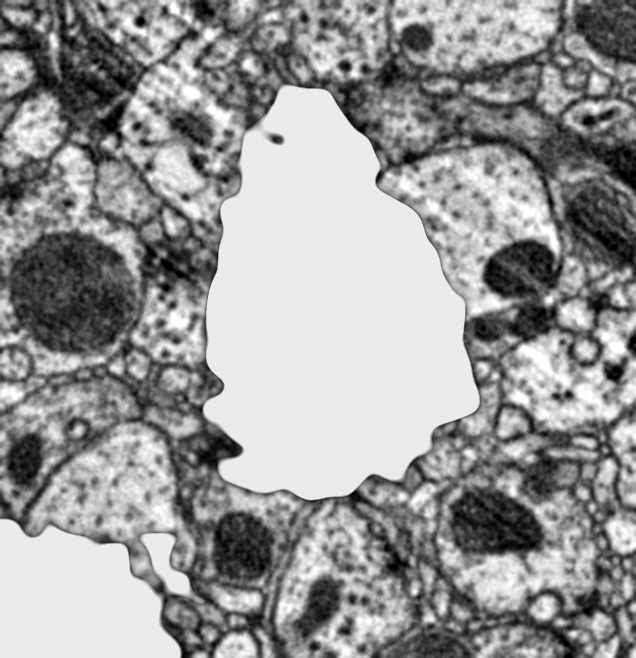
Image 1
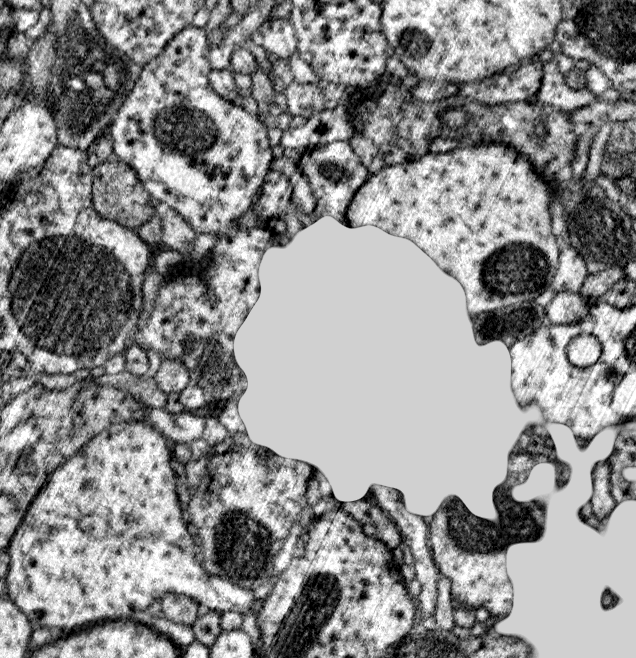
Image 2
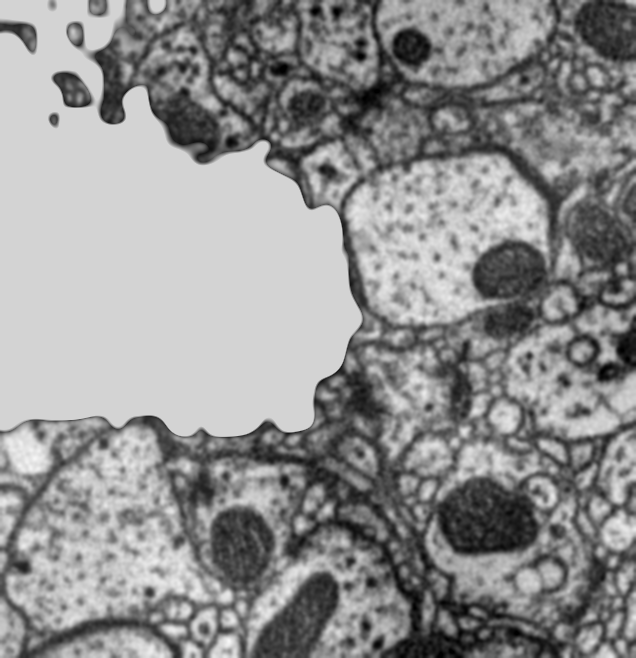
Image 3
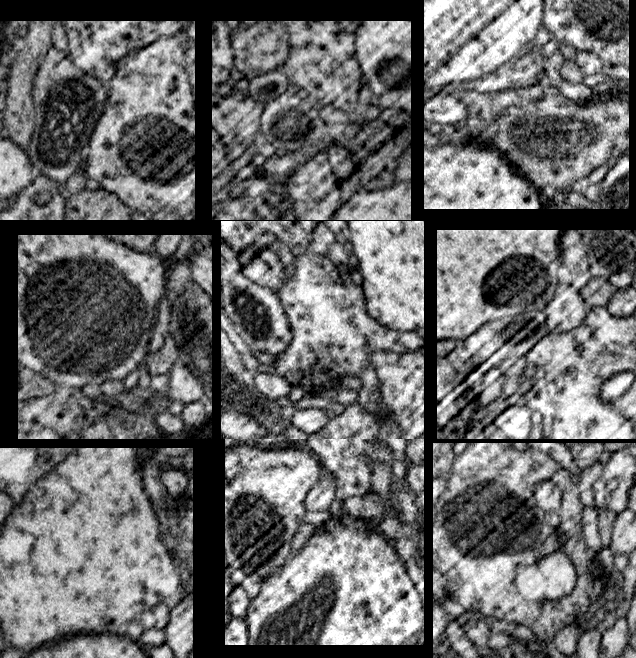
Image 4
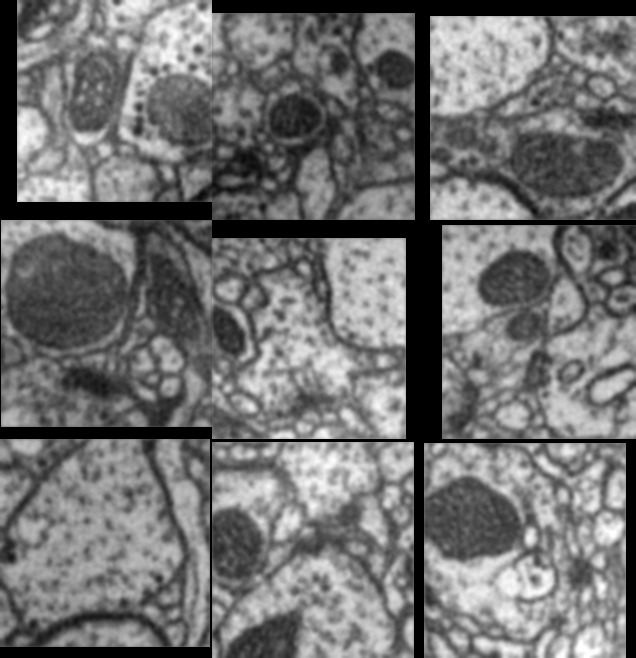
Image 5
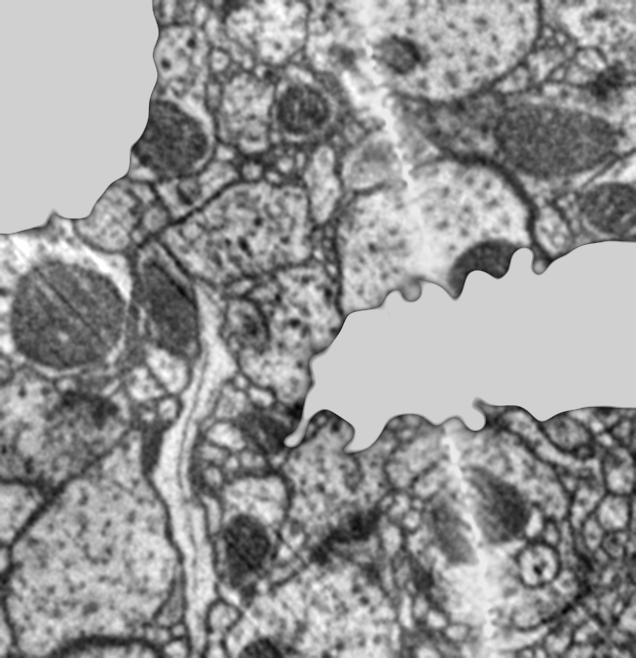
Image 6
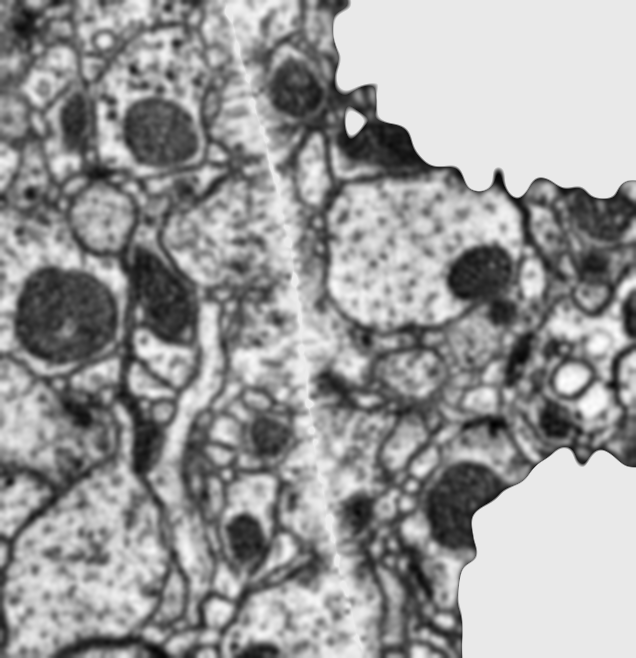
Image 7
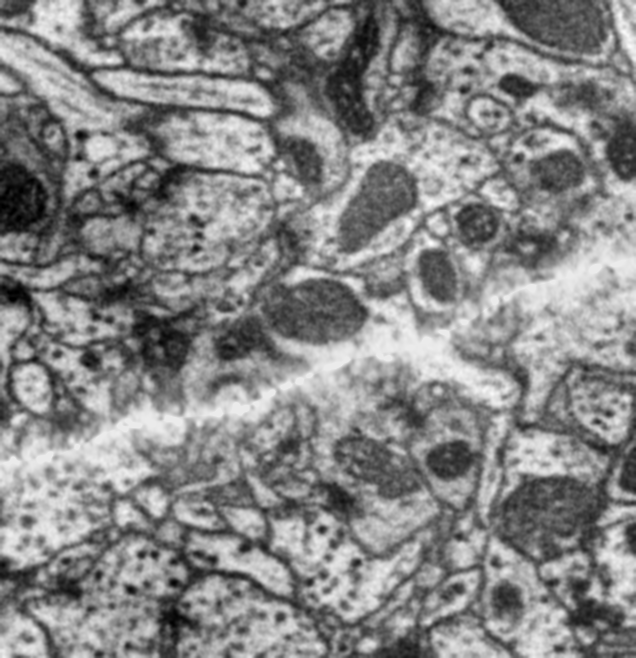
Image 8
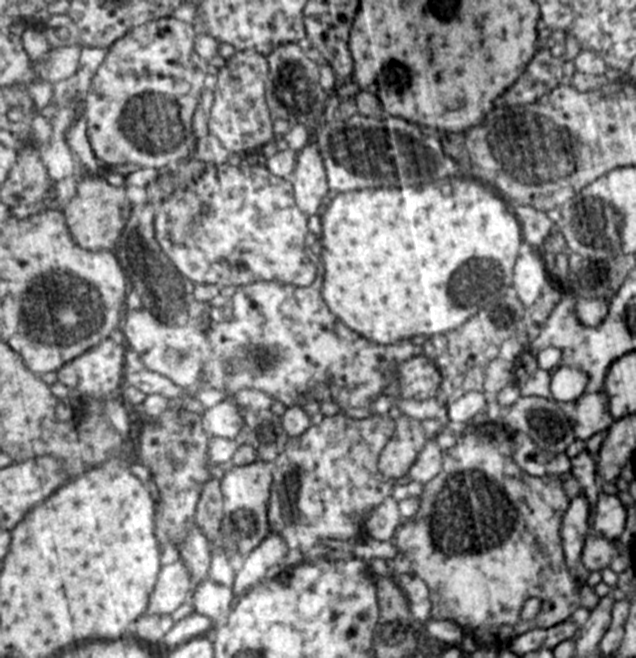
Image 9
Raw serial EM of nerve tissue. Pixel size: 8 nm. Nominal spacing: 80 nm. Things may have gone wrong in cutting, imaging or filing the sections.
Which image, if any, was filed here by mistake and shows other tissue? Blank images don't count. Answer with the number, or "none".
8

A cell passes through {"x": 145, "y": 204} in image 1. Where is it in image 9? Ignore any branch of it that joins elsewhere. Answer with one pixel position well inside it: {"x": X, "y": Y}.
{"x": 99, "y": 214}

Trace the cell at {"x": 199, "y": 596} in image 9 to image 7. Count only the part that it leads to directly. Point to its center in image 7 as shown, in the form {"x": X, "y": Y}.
{"x": 217, "y": 612}

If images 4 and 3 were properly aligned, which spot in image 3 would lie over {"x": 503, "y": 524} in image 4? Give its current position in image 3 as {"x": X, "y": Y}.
{"x": 495, "y": 520}

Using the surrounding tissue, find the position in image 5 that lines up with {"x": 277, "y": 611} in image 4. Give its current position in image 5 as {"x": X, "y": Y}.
{"x": 255, "y": 627}

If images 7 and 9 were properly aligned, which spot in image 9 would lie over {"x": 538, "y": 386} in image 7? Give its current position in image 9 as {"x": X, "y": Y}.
{"x": 539, "y": 393}

